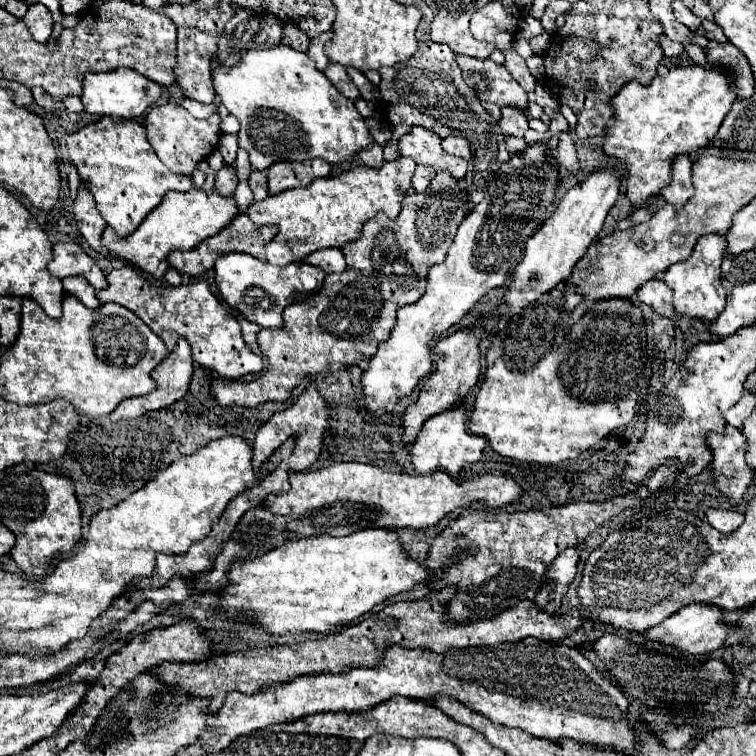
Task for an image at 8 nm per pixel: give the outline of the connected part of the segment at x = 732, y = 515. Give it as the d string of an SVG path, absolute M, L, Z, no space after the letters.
M708 509L706 519L720 533L732 533L742 525L744 515L736 511L726 511L726 509Z

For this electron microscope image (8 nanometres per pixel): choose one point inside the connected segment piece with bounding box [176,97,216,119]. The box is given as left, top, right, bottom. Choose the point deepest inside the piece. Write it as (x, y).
(199, 110)

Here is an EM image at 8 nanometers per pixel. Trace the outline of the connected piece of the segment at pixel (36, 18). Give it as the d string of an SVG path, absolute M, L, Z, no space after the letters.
M34 3L28 7L24 23L28 25L28 29L36 41L46 43L50 39L52 17L50 17L50 13L46 13L46 7L42 3Z

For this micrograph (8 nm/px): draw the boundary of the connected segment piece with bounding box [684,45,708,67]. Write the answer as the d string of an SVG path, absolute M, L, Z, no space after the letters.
M684 45L684 47L686 47L686 53L690 55L690 59L692 59L696 65L708 67L708 63L706 63L706 55L704 55L704 51L702 51L698 45Z

